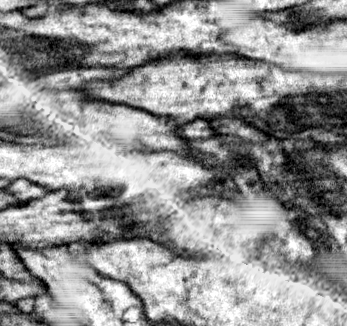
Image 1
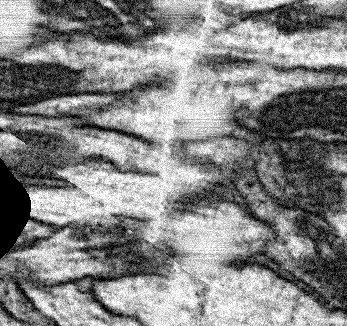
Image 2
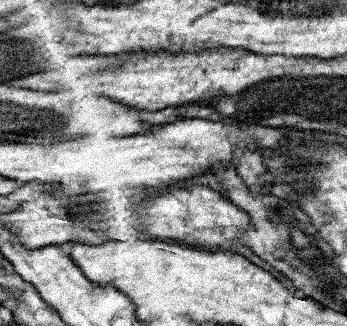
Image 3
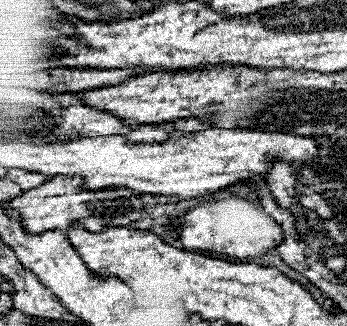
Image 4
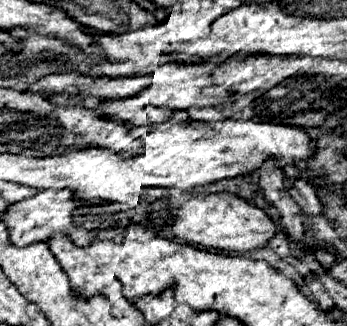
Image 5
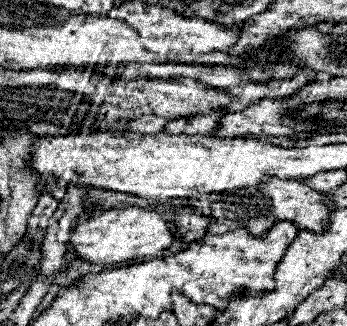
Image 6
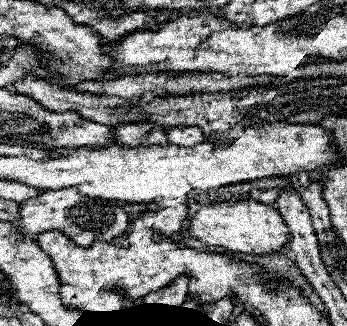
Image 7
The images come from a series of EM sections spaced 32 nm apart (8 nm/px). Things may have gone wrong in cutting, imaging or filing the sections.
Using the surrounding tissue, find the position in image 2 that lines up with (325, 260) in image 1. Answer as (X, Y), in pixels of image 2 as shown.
(327, 256)

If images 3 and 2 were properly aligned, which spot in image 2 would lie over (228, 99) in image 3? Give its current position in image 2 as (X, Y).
(251, 114)

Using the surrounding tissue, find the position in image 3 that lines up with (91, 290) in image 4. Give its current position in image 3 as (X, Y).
(92, 304)

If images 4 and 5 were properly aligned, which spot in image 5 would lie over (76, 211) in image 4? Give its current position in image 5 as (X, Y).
(59, 224)

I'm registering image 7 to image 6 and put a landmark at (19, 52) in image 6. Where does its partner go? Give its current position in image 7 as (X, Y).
(337, 41)

